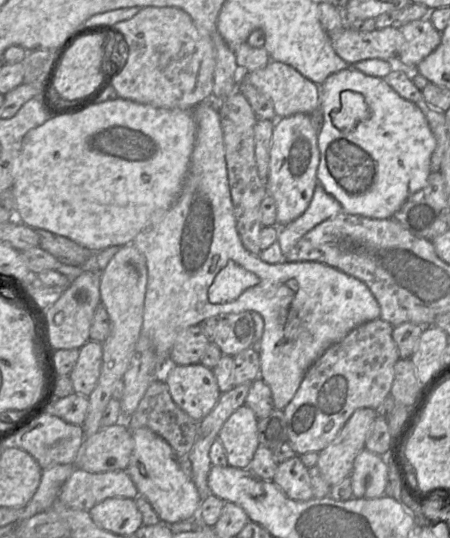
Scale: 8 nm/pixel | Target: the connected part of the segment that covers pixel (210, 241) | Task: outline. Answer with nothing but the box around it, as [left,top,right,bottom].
[131,101,381,410]

